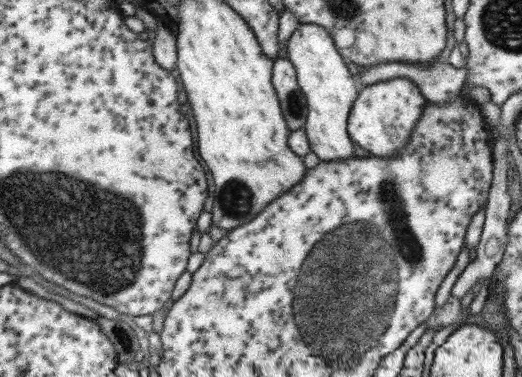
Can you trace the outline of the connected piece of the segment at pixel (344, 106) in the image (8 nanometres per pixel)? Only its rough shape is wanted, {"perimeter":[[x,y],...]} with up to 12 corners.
{"perimeter":[[322,26],[287,42],[306,95],[304,130],[324,162],[354,158],[360,89]]}

